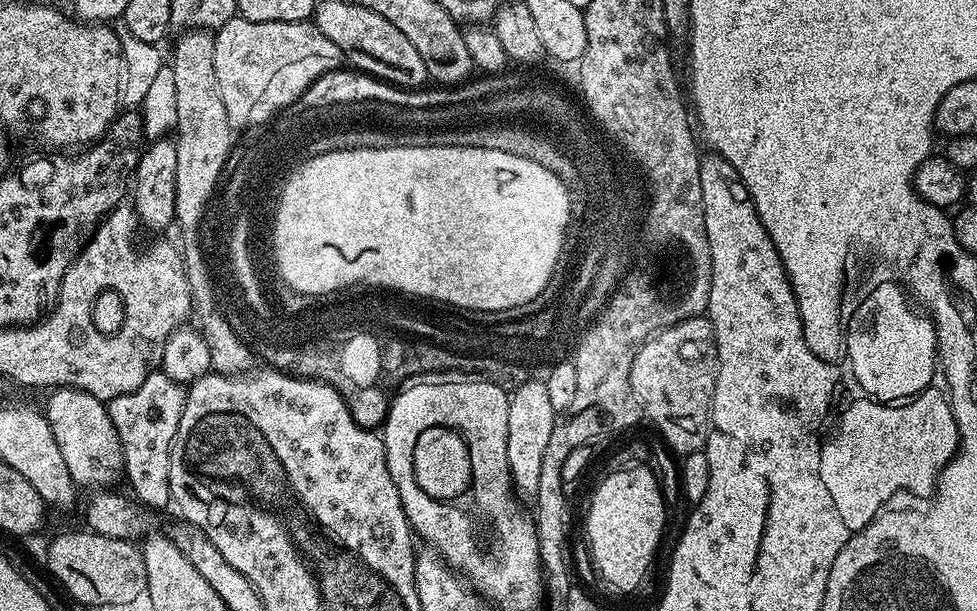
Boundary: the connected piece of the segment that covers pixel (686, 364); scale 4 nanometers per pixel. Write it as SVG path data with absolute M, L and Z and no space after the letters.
M707 315L686 318L682 322L670 328L663 328L661 332L655 334L643 344L634 358L634 366L630 366L630 386L632 395L635 396L643 415L652 419L652 424L664 435L664 440L679 454L701 451L708 443L708 430L712 419L712 399L714 398L714 382L716 381L716 371L718 370L718 350L716 349L716 339L714 338L714 326L708 321Z

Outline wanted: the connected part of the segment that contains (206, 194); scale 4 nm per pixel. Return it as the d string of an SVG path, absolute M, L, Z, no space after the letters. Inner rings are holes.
M193 28L181 31L177 36L180 37L172 48L172 60L170 60L170 67L174 70L174 102L178 106L178 118L174 129L178 150L174 224L175 227L180 227L180 232L184 235L182 251L186 282L190 282L195 319L200 319L198 327L204 333L206 346L210 346L211 371L221 372L224 376L235 376L253 367L254 352L245 344L240 333L232 328L225 309L218 299L214 274L212 278L212 272L208 269L208 260L204 257L199 242L196 241L196 231L204 220L204 211L209 211L217 195L228 156L232 153L234 129L226 114L226 105L222 102L222 90L218 90L218 74L214 74L215 35L202 28Z

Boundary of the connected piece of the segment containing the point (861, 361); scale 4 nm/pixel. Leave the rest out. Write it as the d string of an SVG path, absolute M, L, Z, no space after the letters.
M932 324L928 328L864 328L864 336L846 336L843 355L848 356L851 379L866 389L873 400L884 403L907 402L920 392L933 387L938 376L938 342L932 336Z

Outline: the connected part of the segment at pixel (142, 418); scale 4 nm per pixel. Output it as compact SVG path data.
M157 370L146 378L146 382L142 382L142 386L138 386L138 390L107 401L110 422L114 422L114 430L118 430L122 446L123 479L128 479L135 503L145 509L169 507L172 499L170 450L174 434L178 434L178 422L187 397L185 385L174 382L174 378Z

